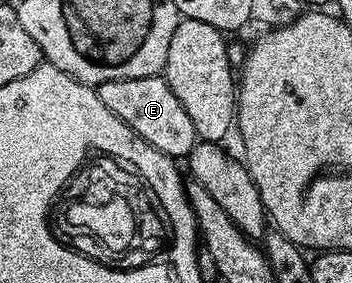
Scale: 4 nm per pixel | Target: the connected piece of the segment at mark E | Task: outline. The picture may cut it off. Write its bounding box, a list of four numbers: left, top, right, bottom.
[96,75,199,161]

